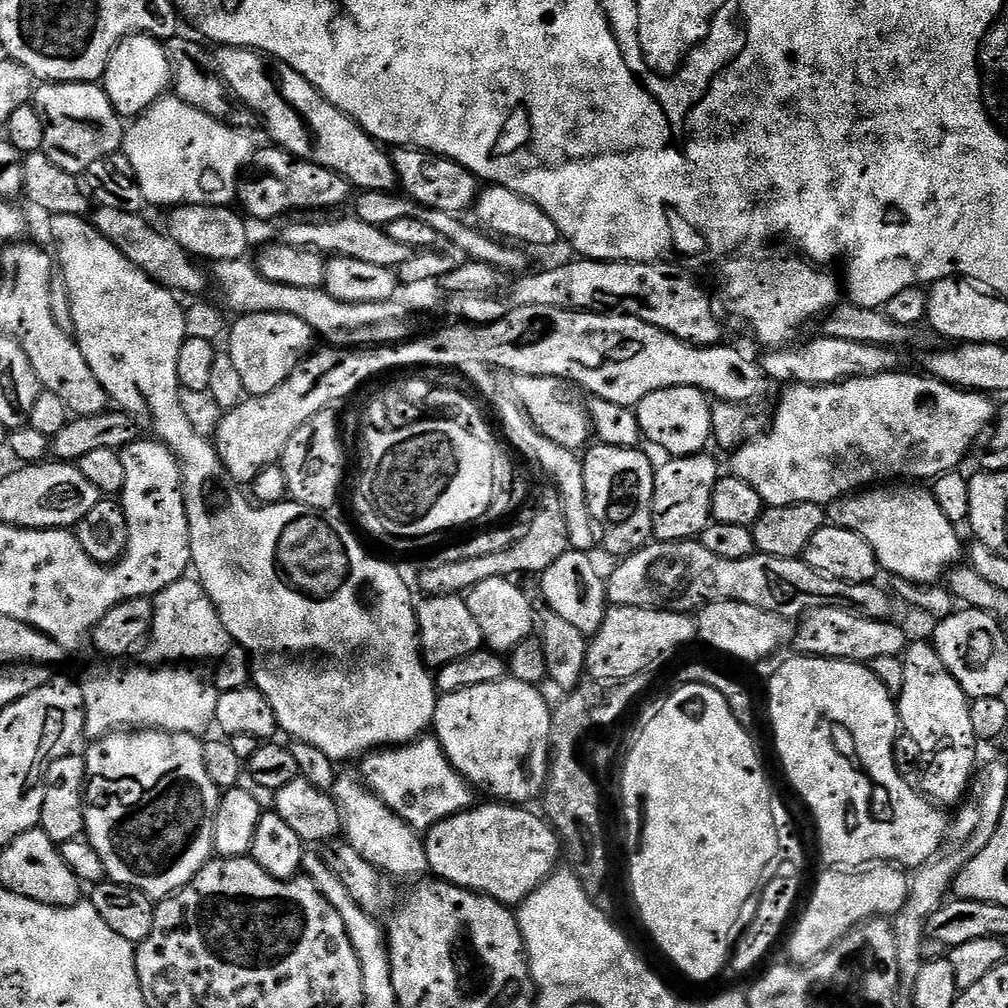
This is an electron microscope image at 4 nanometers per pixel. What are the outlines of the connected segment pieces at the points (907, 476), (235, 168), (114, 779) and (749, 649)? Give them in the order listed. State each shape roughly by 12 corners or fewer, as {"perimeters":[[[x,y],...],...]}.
{"perimeters":[[[905,370],[783,389],[768,506],[957,471],[998,411]],[[161,98],[122,151],[149,205],[228,206],[247,131]],[[95,741],[86,839],[159,902],[214,856],[205,741]],[[719,600],[698,636],[736,660],[764,660],[794,628],[785,617]]]}

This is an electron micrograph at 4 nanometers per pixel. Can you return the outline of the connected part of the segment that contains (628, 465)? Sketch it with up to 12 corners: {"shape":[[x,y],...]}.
{"shape":[[596,442],[582,456],[602,548],[653,539],[656,473],[639,447]]}

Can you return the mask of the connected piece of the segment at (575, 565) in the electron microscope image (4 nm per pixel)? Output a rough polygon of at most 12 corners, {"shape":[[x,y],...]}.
{"shape":[[570,550],[538,577],[558,618],[595,634],[610,607],[605,577]]}

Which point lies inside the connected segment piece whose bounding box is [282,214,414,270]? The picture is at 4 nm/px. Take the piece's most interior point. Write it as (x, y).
(350, 237)

